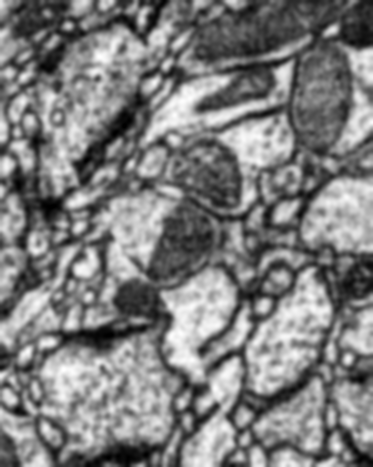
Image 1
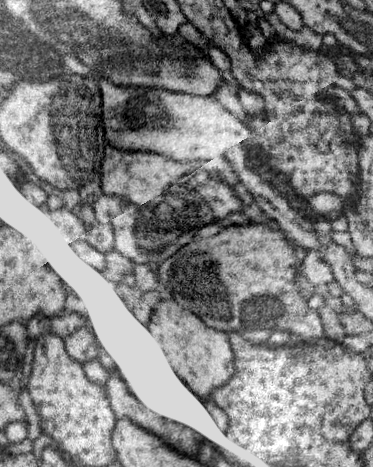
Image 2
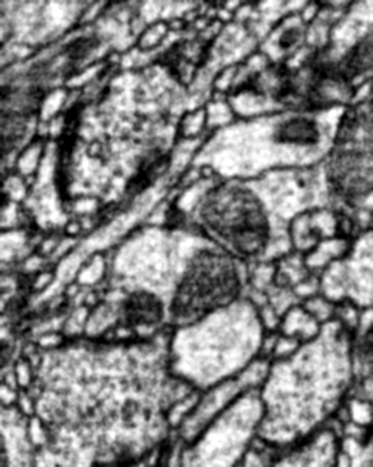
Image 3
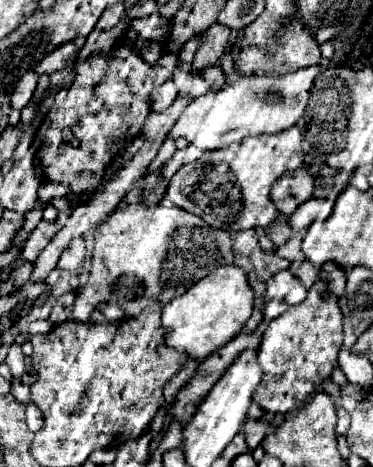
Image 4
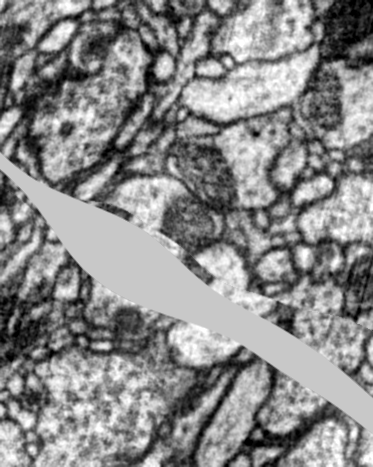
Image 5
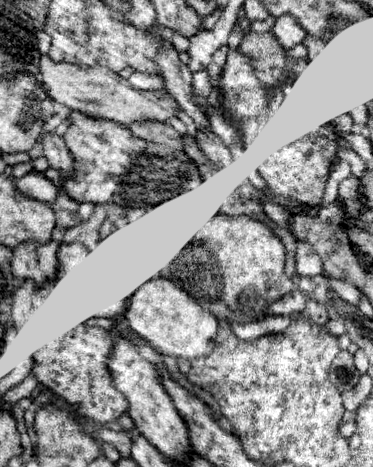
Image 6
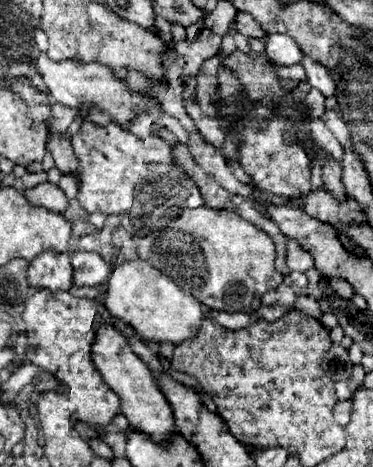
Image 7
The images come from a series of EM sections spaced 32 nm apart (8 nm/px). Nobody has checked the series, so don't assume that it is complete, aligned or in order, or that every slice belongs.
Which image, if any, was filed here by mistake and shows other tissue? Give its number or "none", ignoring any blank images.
none

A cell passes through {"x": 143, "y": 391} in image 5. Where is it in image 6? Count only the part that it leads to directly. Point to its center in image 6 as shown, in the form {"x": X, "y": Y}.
{"x": 280, "y": 402}

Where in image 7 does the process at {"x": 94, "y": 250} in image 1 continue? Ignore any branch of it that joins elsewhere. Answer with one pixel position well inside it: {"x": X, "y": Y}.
{"x": 298, "y": 260}

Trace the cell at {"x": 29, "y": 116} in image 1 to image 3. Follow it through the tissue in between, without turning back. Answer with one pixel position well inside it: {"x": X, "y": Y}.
{"x": 57, "y": 126}

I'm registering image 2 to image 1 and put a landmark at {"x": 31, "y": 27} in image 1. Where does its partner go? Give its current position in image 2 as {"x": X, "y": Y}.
{"x": 366, "y": 39}

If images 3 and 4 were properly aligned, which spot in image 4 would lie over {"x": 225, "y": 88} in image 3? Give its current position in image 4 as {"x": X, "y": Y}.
{"x": 191, "y": 60}

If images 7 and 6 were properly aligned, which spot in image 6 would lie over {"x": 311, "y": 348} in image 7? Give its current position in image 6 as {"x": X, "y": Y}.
{"x": 319, "y": 357}

